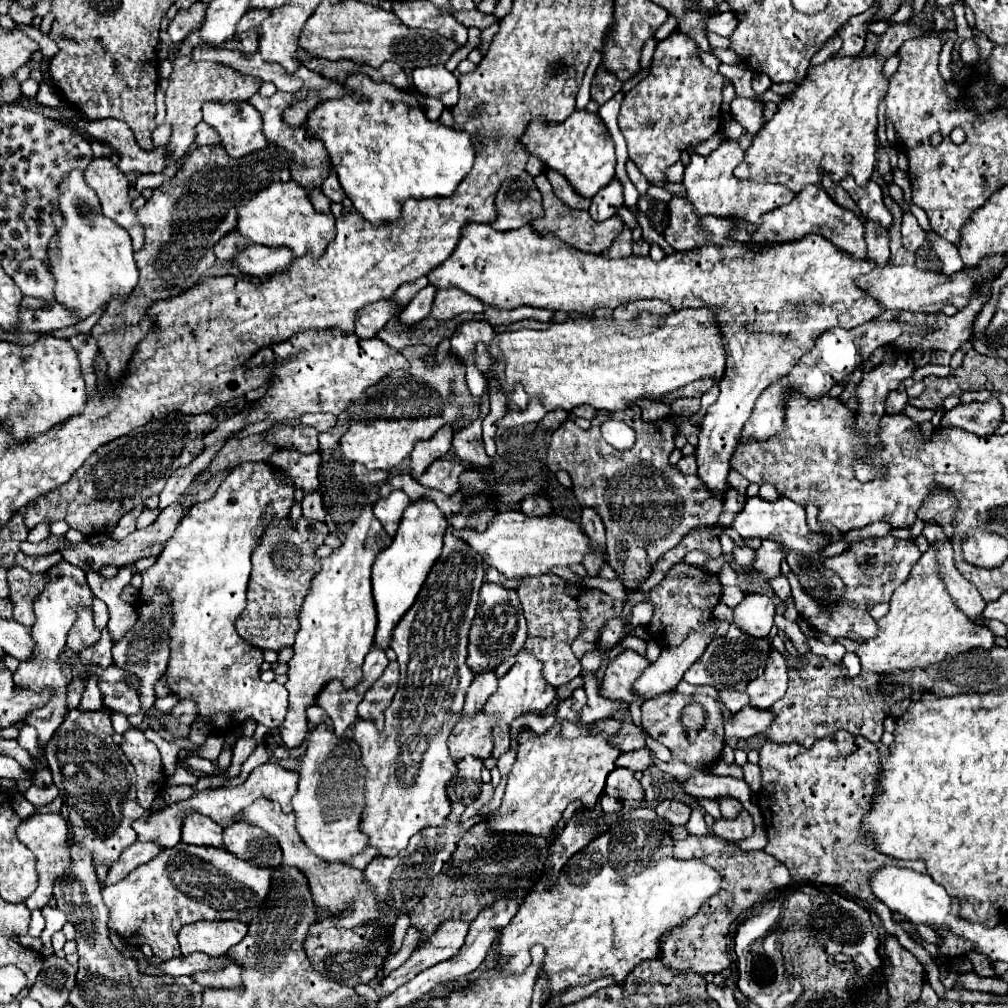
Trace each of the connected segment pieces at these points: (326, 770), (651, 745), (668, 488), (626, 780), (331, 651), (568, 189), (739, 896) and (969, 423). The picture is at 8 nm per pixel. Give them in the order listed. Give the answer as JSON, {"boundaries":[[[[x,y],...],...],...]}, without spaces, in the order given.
{"boundaries":[[[[318,726],[310,734],[306,754],[300,764],[298,792],[292,798],[298,832],[316,856],[340,862],[368,846],[368,838],[360,832],[364,782],[366,768],[362,766],[358,744],[348,738],[338,738],[334,730],[328,730],[326,726]]],[[[649,736],[646,738],[646,747],[655,754],[657,759],[663,762],[669,762],[672,759],[670,750]]],[[[670,416],[670,418],[658,420],[658,422],[644,422],[644,420],[638,418],[638,422],[636,422],[636,444],[634,444],[632,448],[628,448],[628,450],[616,450],[616,448],[612,448],[610,444],[606,444],[606,440],[602,438],[600,428],[598,428],[596,424],[594,424],[592,428],[588,428],[588,430],[582,430],[582,428],[576,426],[572,420],[566,420],[566,422],[552,434],[552,440],[550,440],[550,446],[548,446],[548,458],[546,458],[548,470],[554,472],[554,474],[556,474],[558,470],[566,470],[566,472],[570,474],[572,482],[574,482],[574,490],[572,490],[572,492],[574,492],[578,504],[580,504],[580,506],[590,506],[590,508],[594,508],[594,510],[602,516],[602,522],[606,524],[606,556],[608,556],[608,566],[612,566],[612,570],[618,574],[618,580],[624,584],[624,588],[630,588],[630,590],[636,590],[638,584],[642,584],[644,580],[648,580],[648,576],[650,576],[650,572],[652,572],[652,564],[656,564],[656,560],[658,560],[664,552],[668,552],[670,548],[678,546],[680,540],[682,540],[690,530],[700,530],[700,528],[712,528],[712,526],[716,526],[718,516],[720,516],[720,512],[722,512],[722,496],[718,496],[718,498],[710,496],[710,492],[706,490],[706,486],[702,484],[702,480],[698,480],[696,474],[684,475],[678,470],[675,470],[674,474],[672,474],[673,467],[668,464],[668,456],[670,456],[670,452],[674,450],[676,424],[682,422],[682,420],[696,420],[696,416]]],[[[616,768],[608,776],[604,794],[612,796],[616,800],[644,800],[644,788],[642,788],[642,784],[626,768]]],[[[364,506],[360,518],[352,522],[344,544],[322,560],[322,570],[312,580],[306,602],[298,614],[300,630],[296,632],[294,656],[288,662],[288,682],[284,684],[290,692],[290,706],[280,726],[280,738],[290,750],[304,742],[308,734],[306,708],[316,702],[328,682],[340,680],[346,688],[354,688],[362,682],[362,662],[374,644],[376,632],[370,572],[376,556],[388,548],[390,542],[392,538],[374,518],[372,506]]],[[[548,170],[547,178],[550,181],[555,195],[568,207],[578,210],[588,210],[591,204],[591,199],[585,199],[580,196],[571,186],[567,180],[553,170]]],[[[688,836],[684,840],[678,840],[674,842],[672,856],[678,860],[690,860],[690,858],[702,860],[704,864],[720,872],[722,888],[710,900],[706,900],[706,904],[702,904],[696,916],[684,920],[678,928],[674,928],[674,932],[670,932],[670,936],[662,938],[660,960],[672,972],[678,974],[684,972],[718,974],[730,966],[730,958],[728,958],[730,924],[748,908],[762,904],[770,894],[788,888],[790,872],[782,862],[774,860],[764,850],[744,852],[732,840],[724,840],[718,836]]],[[[998,398],[986,402],[960,404],[942,416],[942,428],[960,428],[976,436],[992,436],[1002,422],[1002,404]]]]}

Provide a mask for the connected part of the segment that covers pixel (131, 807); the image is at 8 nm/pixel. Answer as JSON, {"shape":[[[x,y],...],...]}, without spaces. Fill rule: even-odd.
{"shape":[[[70,710],[62,728],[48,740],[44,758],[52,770],[54,784],[68,806],[68,818],[76,832],[80,848],[94,852],[94,864],[112,864],[122,850],[136,842],[132,822],[146,818],[150,812],[136,802],[136,770],[124,756],[122,748],[112,740],[110,714]]]}

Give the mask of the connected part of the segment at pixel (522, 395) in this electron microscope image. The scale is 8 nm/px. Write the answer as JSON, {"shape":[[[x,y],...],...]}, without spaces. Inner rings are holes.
{"shape":[[[518,384],[514,388],[514,392],[508,396],[508,406],[510,408],[526,408],[526,402],[528,402],[528,394],[524,392],[524,388]]]}

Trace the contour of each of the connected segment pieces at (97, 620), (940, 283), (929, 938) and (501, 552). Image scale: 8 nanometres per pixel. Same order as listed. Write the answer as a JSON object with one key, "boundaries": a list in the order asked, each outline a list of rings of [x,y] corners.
{"boundaries":[[[[94,598],[92,612],[94,612],[94,626],[98,626],[98,628],[102,628],[102,630],[104,630],[104,628],[106,628],[106,624],[108,624],[108,618],[110,618],[106,604],[104,604],[102,600]]],[[[998,256],[986,258],[980,268],[976,270],[962,270],[952,278],[946,278],[944,274],[924,272],[916,266],[882,266],[874,268],[870,274],[858,276],[858,288],[862,288],[866,294],[874,296],[874,300],[882,302],[882,308],[886,310],[910,310],[910,312],[940,312],[942,306],[954,304],[956,308],[962,308],[968,304],[968,300],[976,294],[982,282],[992,282],[1002,274],[1006,268],[1004,260]]],[[[915,924],[912,925],[915,928],[915,930],[917,930],[922,939],[925,940],[926,942],[935,945],[938,945],[940,944],[940,942],[942,942],[940,936],[938,936],[938,934],[930,927],[926,925],[915,925]]],[[[508,510],[508,512],[498,512],[494,520],[490,520],[484,532],[462,528],[456,530],[454,534],[460,540],[466,540],[466,544],[470,544],[470,548],[474,548],[474,552],[478,552],[488,566],[494,566],[506,578],[540,576],[554,566],[582,564],[584,554],[590,550],[582,526],[572,520],[566,520],[560,514],[534,518],[522,514],[520,510]]]]}

